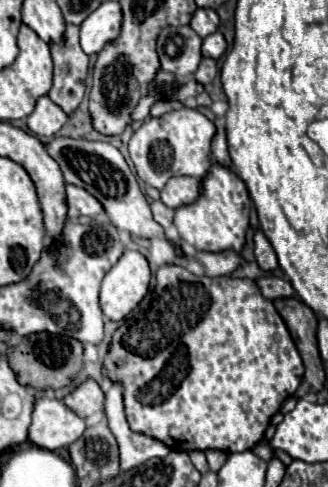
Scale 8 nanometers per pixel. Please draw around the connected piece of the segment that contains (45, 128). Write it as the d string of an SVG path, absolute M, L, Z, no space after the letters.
M42 95L36 101L36 109L28 115L28 129L38 137L54 137L66 121L68 115L48 95Z

